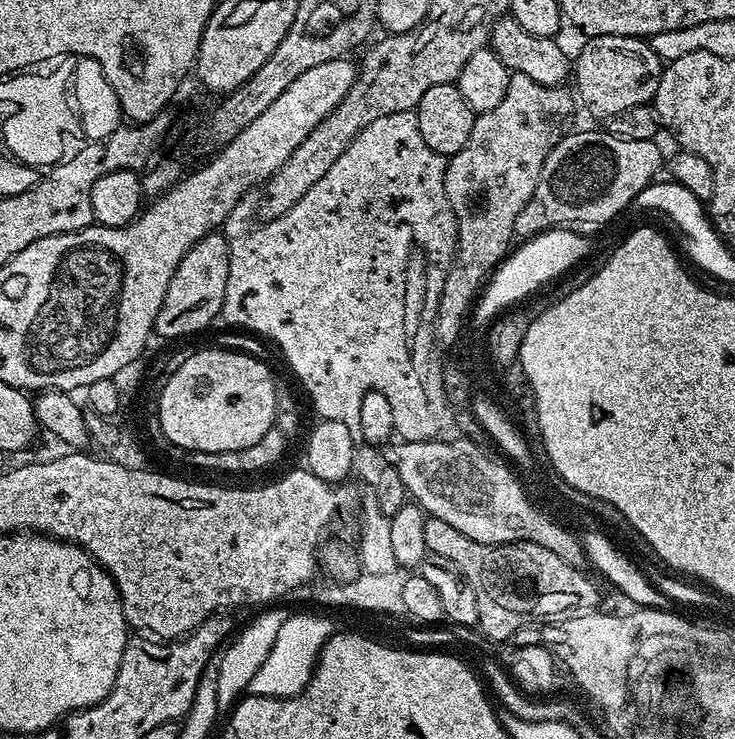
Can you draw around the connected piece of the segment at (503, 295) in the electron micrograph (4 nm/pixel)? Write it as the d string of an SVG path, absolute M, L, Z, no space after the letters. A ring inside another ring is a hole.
M568 226L549 228L547 232L542 232L539 236L525 239L521 243L524 245L520 249L517 247L515 250L509 251L479 293L474 304L474 320L476 316L478 323L487 325L489 322L495 321L505 310L519 305L516 304L519 300L526 299L531 292L538 291L543 284L550 283L549 285L551 285L553 282L559 281L556 272L560 272L560 269L576 260L577 257L590 252L587 238L579 236L576 232L579 231Z

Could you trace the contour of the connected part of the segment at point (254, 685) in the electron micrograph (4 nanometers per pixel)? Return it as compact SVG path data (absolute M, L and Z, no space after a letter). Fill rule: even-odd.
M293 611L286 622L279 627L278 638L266 657L266 662L258 667L258 672L250 679L247 691L253 696L297 696L310 682L320 651L332 637L334 625L328 616L315 616L312 612Z

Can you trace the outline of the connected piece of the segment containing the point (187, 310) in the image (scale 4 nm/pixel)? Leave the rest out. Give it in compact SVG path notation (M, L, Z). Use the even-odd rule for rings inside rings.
M219 231L209 232L202 237L192 249L178 262L178 270L174 270L174 278L170 278L170 286L166 290L166 298L162 298L162 306L158 310L158 318L154 329L160 336L192 336L200 332L212 319L219 317L224 310L226 294L226 278L230 274L228 261L228 240Z

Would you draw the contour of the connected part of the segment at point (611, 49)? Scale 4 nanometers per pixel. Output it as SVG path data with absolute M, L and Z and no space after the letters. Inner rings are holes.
M594 36L583 42L580 53L574 56L575 91L579 103L588 107L590 115L604 122L622 114L622 110L630 110L630 106L648 104L655 97L662 62L647 39L638 36Z

